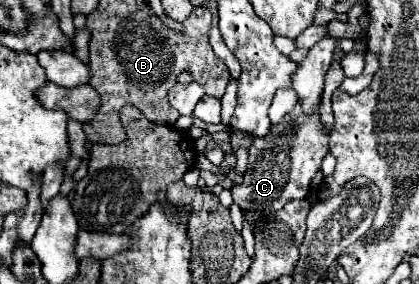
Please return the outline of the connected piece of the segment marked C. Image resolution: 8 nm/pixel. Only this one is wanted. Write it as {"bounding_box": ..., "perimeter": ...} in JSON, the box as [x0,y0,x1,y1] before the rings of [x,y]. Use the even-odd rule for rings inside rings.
{"bounding_box":[232,103,328,225],"perimeter":[[[296,103],[280,123],[270,127],[266,137],[254,137],[244,183],[232,187],[234,203],[244,209],[250,225],[254,225],[260,217],[282,209],[288,201],[304,199],[326,153],[328,137],[324,133],[324,123],[320,121],[320,111],[314,111],[314,115],[302,115],[302,107]]]}

